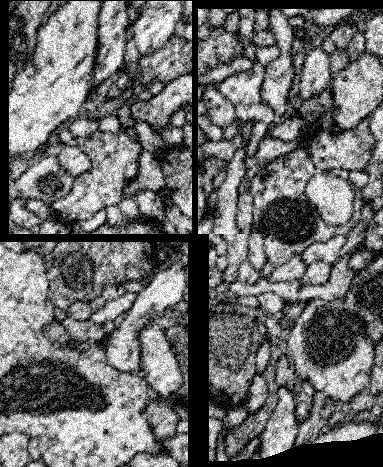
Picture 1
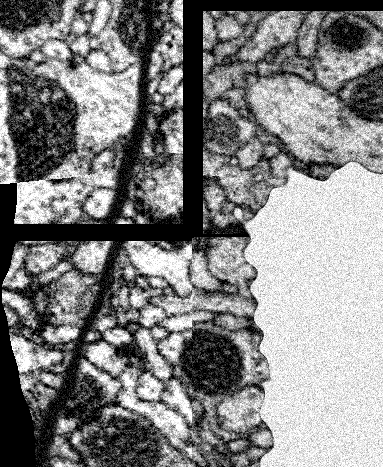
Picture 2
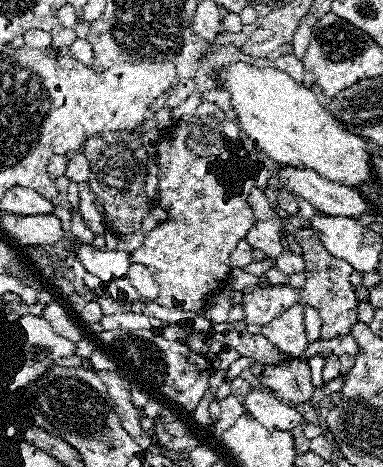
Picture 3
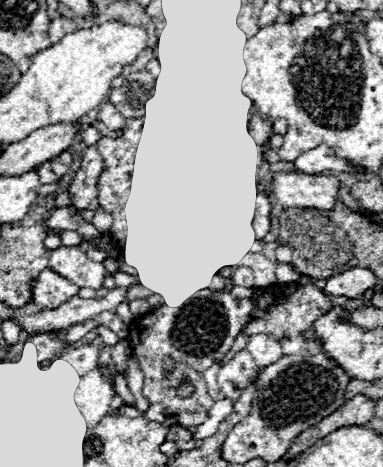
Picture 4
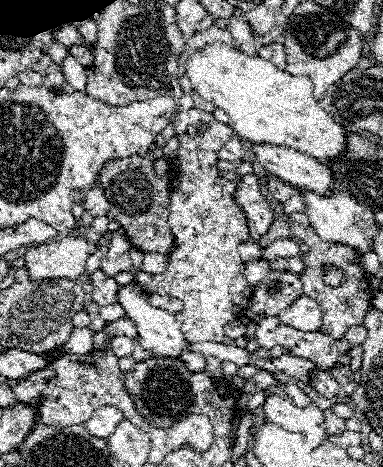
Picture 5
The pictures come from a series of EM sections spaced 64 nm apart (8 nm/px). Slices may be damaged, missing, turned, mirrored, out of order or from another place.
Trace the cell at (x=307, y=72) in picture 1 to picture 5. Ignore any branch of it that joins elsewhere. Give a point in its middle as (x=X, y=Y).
(x=290, y=416)

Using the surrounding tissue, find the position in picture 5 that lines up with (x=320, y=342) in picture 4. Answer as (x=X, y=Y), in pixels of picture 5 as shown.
(x=49, y=415)

